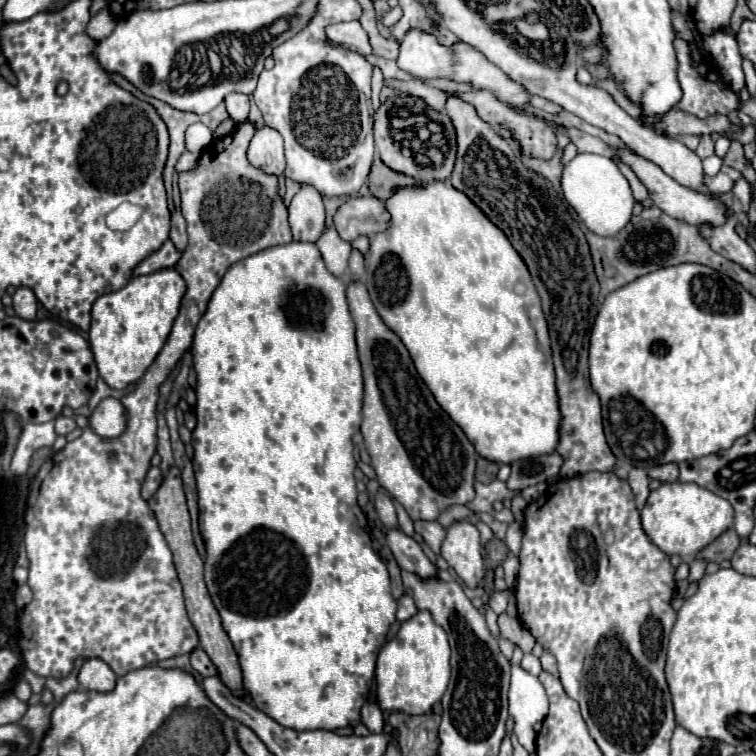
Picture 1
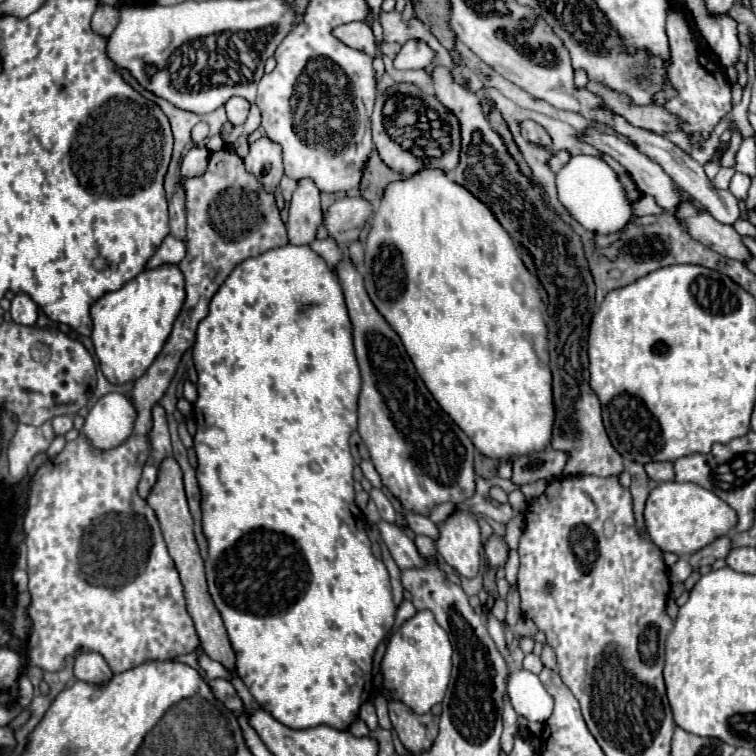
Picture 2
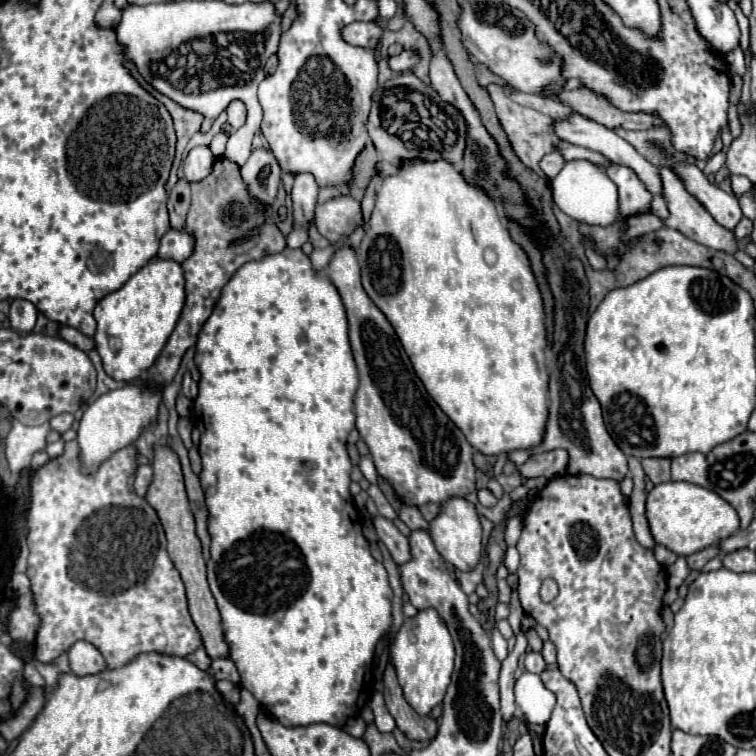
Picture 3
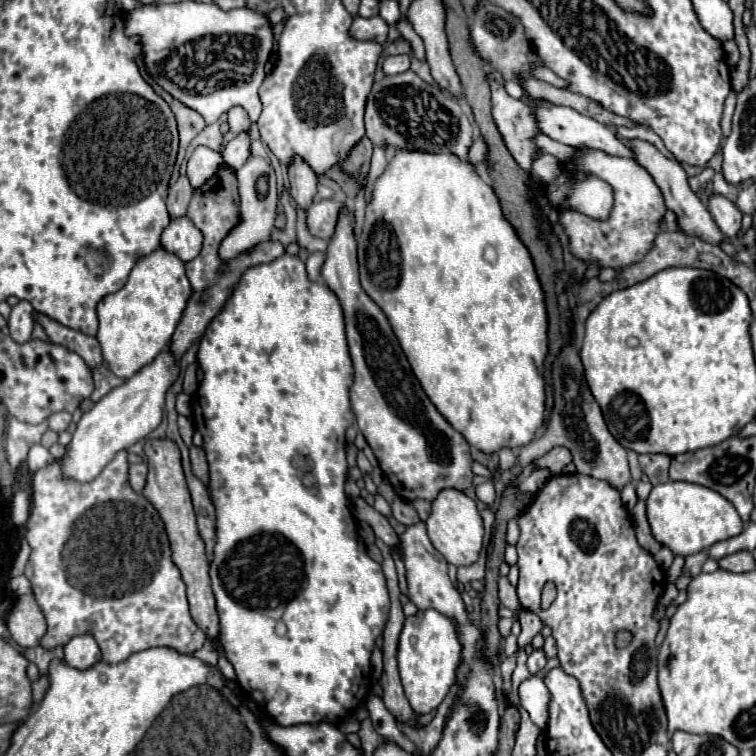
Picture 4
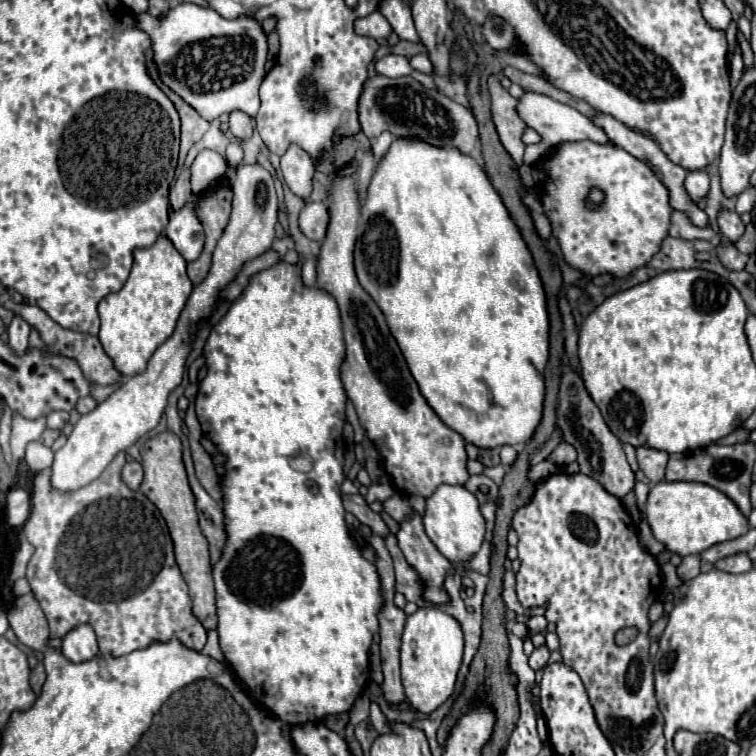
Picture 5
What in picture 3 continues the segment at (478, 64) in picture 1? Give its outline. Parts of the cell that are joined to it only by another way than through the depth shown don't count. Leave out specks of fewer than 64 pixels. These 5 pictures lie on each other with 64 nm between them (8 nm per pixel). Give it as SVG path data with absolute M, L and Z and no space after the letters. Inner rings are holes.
M404 50L402 54L392 56L392 58L388 60L388 64L390 64L390 68L392 68L394 72L410 70L410 68L412 68L412 66L416 66L418 62L420 62L420 56L418 56L418 52L416 52L416 50Z

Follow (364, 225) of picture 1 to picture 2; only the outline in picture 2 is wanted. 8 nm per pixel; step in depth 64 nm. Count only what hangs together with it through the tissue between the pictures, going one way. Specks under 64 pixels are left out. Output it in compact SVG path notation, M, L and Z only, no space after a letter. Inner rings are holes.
M340 198L324 216L324 226L338 244L350 244L358 240L364 222L374 216L374 204L364 198Z

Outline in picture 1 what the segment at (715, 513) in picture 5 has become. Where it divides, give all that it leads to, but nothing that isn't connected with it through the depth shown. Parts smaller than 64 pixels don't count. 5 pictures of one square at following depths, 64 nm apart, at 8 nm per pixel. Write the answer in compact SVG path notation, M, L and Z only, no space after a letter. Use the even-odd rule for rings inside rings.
M662 484L660 488L652 490L648 496L646 506L642 508L642 528L646 536L668 556L680 554L696 556L702 548L706 548L712 540L716 540L722 532L732 526L734 510L732 504L714 492L700 488L698 484Z

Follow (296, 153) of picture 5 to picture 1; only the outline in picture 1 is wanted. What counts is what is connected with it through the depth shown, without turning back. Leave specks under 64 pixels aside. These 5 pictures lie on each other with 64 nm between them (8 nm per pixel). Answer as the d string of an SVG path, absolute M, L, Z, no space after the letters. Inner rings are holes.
M312 186L300 188L300 192L292 198L288 212L290 212L290 228L294 240L314 242L322 236L326 212L324 212L322 196Z

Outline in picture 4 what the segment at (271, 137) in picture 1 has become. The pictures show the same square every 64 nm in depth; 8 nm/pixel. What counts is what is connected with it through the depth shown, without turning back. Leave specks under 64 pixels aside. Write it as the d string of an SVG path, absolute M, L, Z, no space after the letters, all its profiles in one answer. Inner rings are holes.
M250 156L248 162L236 170L238 184L240 184L240 224L232 228L232 232L220 244L220 258L230 260L240 252L252 248L260 240L270 240L270 232L274 228L276 218L276 172L270 162L262 156Z

